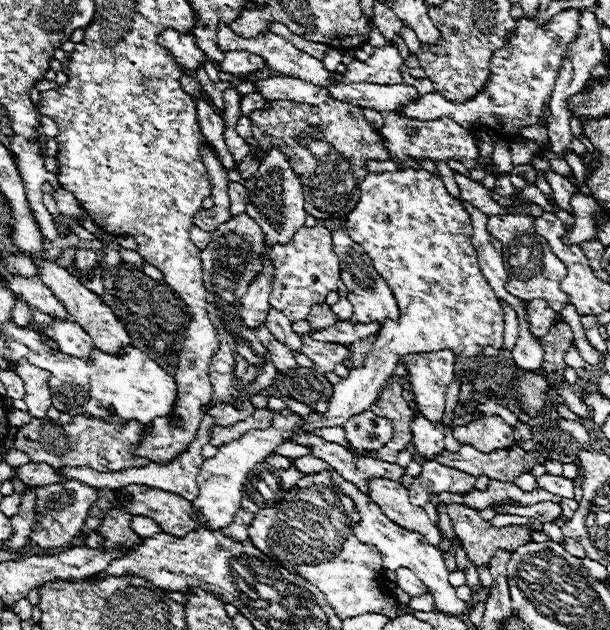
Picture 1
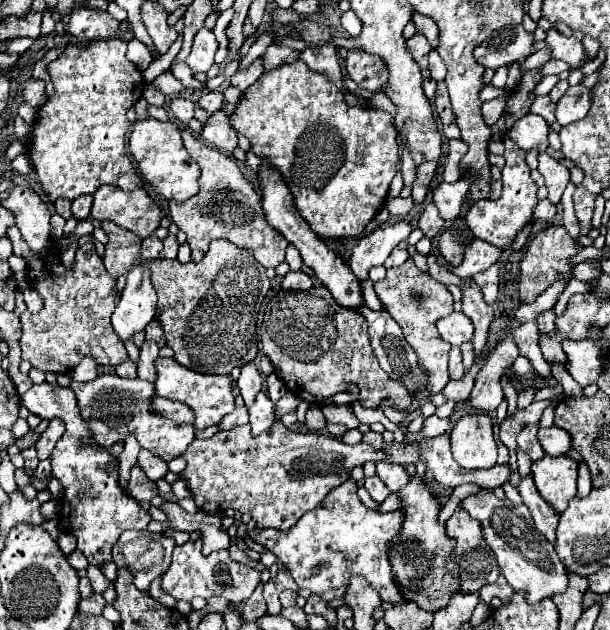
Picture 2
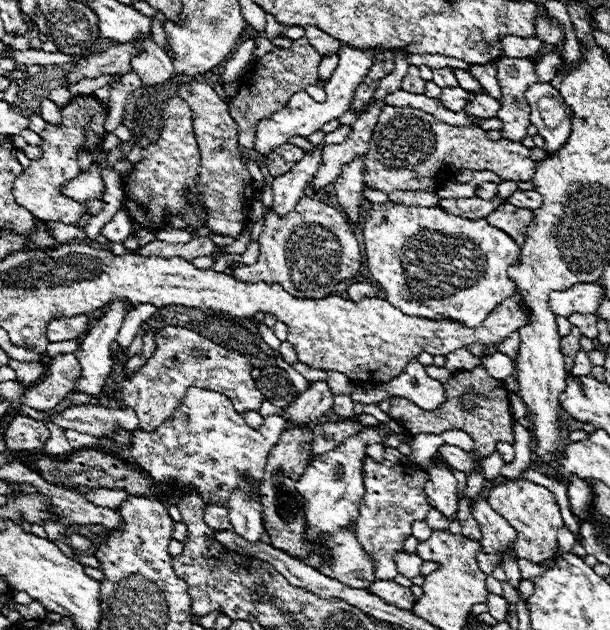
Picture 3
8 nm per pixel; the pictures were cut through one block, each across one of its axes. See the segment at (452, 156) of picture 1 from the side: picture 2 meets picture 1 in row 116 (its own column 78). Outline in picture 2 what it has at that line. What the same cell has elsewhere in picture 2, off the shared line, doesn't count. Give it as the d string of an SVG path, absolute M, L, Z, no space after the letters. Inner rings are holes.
M102 374L92 382L78 384L70 382L70 390L76 394L80 416L88 422L88 430L92 434L92 442L104 450L108 450L112 442L112 402L114 402L114 418L116 418L116 434L128 436L132 434L138 444L146 450L150 450L154 456L162 458L164 462L170 462L176 456L182 456L188 444L194 440L194 428L190 424L176 424L164 416L154 414L152 410L152 398L156 396L154 384L140 378L120 378L116 374Z

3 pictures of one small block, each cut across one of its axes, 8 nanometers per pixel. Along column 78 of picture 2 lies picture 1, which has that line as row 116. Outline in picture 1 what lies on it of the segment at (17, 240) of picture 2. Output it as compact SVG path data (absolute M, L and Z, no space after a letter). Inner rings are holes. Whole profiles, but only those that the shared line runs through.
M328 98L324 104L312 106L292 100L272 100L270 108L260 108L248 114L252 120L254 138L246 142L264 150L280 146L292 160L304 184L306 212L314 218L346 218L360 200L360 182L368 176L364 164L368 160L386 160L380 134L364 120L358 106Z

